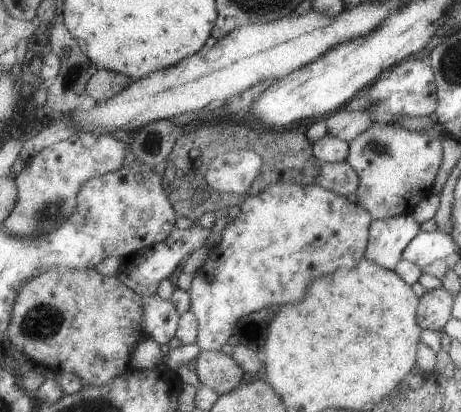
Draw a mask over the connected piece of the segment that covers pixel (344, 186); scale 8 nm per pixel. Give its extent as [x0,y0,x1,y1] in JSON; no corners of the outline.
[314,161,361,197]

